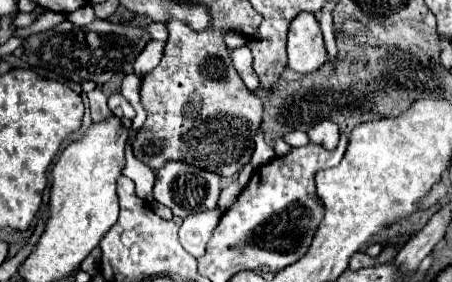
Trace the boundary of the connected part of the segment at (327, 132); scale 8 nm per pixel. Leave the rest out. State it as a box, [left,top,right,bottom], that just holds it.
[307,121,339,149]

